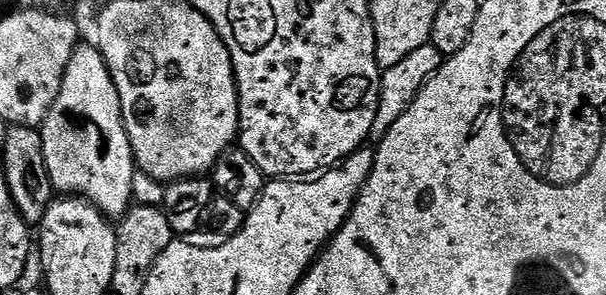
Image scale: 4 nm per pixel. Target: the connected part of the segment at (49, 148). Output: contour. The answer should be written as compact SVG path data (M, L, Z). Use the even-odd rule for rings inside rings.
M78 44L67 63L63 83L51 111L39 126L43 139L43 159L47 163L54 190L61 195L85 198L110 219L120 219L129 212L133 197L133 148L123 123L119 91L109 74L107 63L96 44Z

